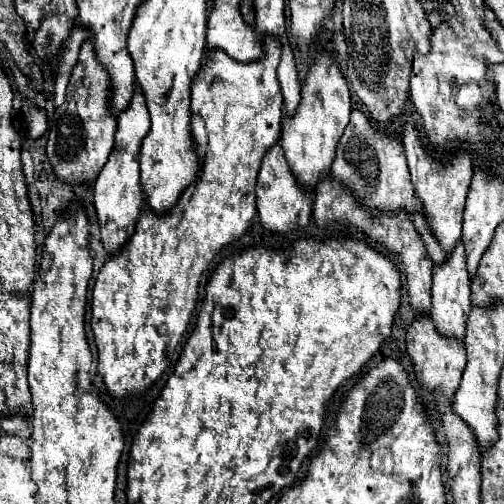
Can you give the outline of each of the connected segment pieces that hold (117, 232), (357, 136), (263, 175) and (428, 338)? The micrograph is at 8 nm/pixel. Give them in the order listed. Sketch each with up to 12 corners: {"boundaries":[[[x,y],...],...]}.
{"boundaries":[[[141,88],[117,118],[115,148],[95,180],[109,254],[143,208],[139,156],[149,134]],[[359,108],[331,172],[365,206],[407,208],[435,264],[445,260],[413,194],[401,138]],[[281,144],[265,154],[257,214],[285,234],[309,224],[313,190],[293,176]],[[429,314],[407,328],[423,390],[453,398],[465,344],[441,338]]]}

